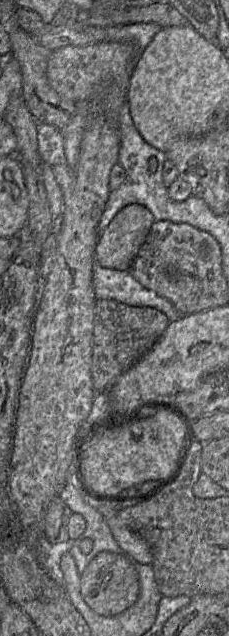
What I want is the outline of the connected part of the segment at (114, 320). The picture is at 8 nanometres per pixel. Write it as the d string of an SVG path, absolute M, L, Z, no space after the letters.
M114 299L97 300L91 368L95 390L107 391L122 374L151 350L169 322L166 314L152 307L130 306Z

